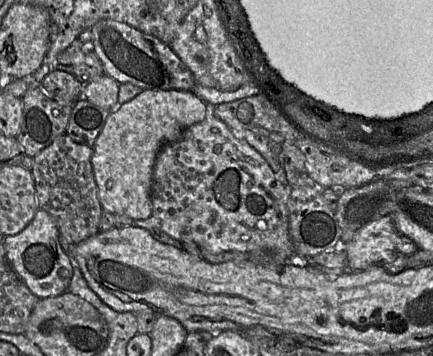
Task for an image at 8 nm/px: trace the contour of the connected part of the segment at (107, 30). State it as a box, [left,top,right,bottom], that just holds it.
[91,20,194,92]

